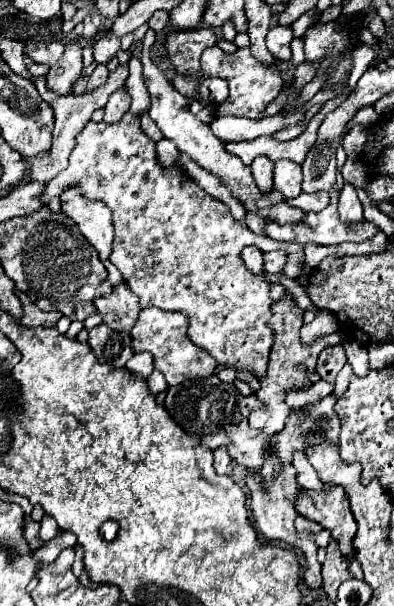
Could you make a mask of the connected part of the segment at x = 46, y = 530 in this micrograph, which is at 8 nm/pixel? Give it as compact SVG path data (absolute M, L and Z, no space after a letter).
M45 515L43 521L41 521L41 529L39 529L39 541L41 541L41 545L47 543L49 539L53 539L57 533L59 533L59 527L57 527L55 519L51 519L49 515Z

